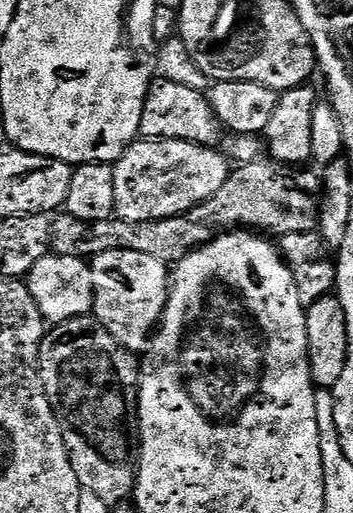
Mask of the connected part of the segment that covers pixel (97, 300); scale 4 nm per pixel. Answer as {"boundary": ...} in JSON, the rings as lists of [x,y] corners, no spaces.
{"boundary":[[[111,251],[95,256],[92,268],[92,311],[109,335],[121,341],[147,340],[169,306],[169,268],[137,251]]]}

